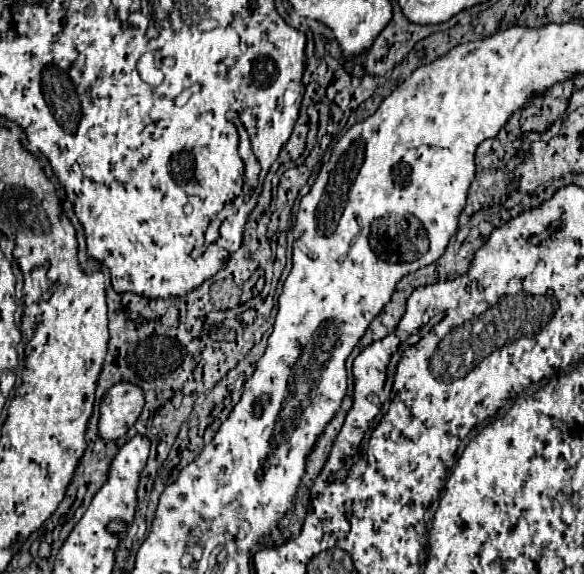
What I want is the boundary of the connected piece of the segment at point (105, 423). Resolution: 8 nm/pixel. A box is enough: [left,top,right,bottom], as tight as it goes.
[98,383,144,439]

